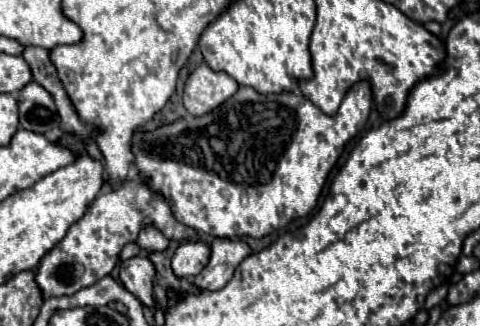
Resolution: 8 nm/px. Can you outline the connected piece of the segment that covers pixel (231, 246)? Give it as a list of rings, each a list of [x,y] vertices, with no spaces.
[[[215,238],[211,242],[211,260],[203,268],[201,274],[193,278],[193,286],[197,290],[219,290],[223,288],[235,268],[251,254],[251,248],[245,242],[239,240],[227,240],[227,238]]]

